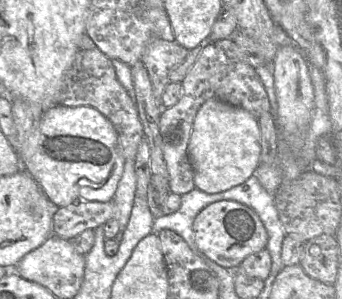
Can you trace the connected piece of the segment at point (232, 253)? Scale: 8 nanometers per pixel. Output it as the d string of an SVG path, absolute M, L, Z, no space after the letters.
M218 201L202 209L193 222L195 243L205 257L224 268L239 268L250 254L266 248L268 235L258 215L235 201Z

